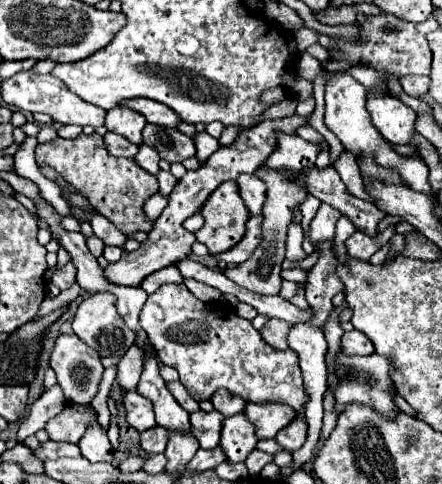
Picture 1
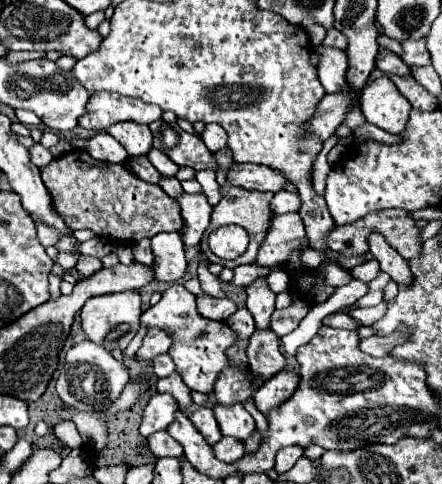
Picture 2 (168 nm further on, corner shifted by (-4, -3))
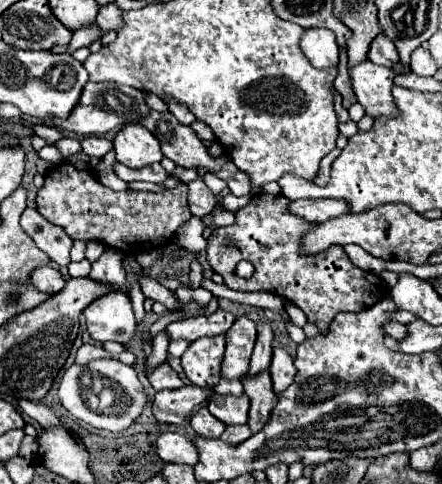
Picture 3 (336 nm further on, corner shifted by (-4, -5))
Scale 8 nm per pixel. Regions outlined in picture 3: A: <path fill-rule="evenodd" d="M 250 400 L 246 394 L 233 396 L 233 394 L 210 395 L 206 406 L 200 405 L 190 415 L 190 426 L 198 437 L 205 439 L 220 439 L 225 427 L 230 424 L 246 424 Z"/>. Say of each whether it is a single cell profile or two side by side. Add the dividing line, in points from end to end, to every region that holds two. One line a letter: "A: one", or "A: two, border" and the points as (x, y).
A: two, border (206, 405), (215, 416), (226, 425)

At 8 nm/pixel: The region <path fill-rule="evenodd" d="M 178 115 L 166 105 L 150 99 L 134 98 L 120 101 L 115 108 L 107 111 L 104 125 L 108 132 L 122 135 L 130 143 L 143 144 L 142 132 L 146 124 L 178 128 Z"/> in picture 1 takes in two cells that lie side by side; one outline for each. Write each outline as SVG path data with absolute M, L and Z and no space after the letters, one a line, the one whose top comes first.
M134 98L123 100L120 101L119 105L141 113L146 118L148 124L178 128L179 123L182 122L172 109L150 99Z
M120 105L107 111L107 116L104 121L108 132L122 135L130 143L134 143L137 146L142 145L144 142L142 132L146 124L148 122L141 113Z

